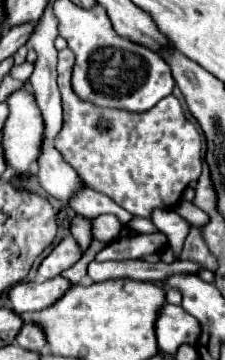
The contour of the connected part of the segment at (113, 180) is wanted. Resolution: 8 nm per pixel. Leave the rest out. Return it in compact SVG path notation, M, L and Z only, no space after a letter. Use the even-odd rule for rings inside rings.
M71 49L59 51L57 85L63 99L63 129L55 137L55 149L79 173L79 177L87 183L87 187L107 195L125 211L139 217L151 217L155 209L173 209L179 203L183 189L189 183L197 181L201 175L201 137L197 129L185 119L179 101L173 95L169 95L161 99L151 111L145 113L99 109L91 103L79 101L77 95L73 93L69 83L73 63L75 63L75 55ZM101 123L105 123L107 127L101 129Z

